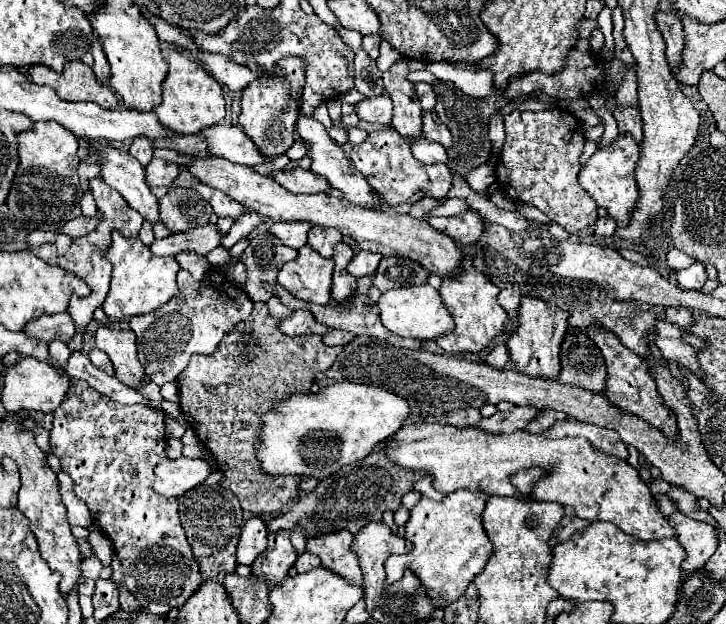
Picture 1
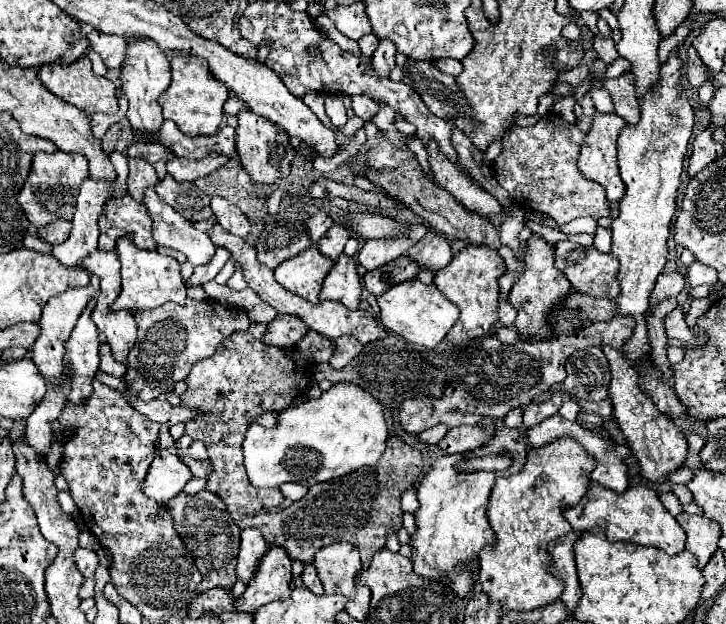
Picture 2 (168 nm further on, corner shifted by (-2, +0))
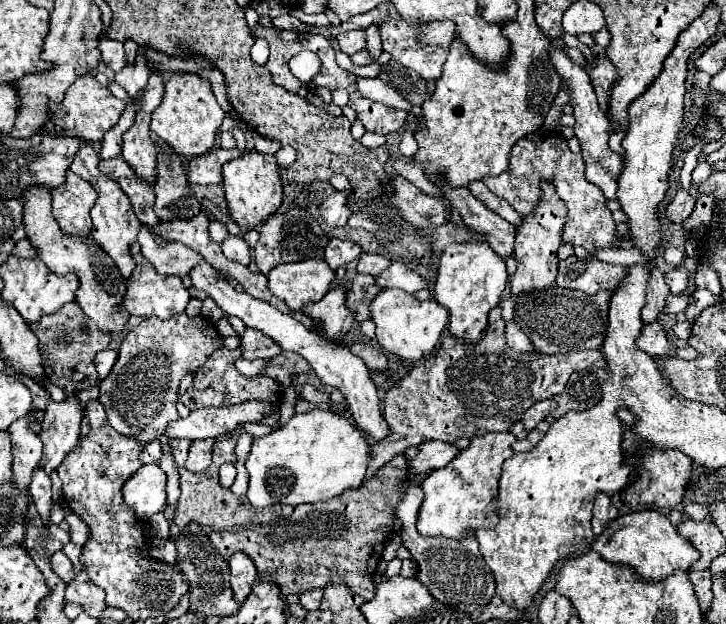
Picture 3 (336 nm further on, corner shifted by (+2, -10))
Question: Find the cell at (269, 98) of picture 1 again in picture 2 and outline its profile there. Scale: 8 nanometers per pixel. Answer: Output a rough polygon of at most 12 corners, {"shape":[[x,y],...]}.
{"shape":[[248,110],[238,114],[236,152],[258,184],[290,174],[288,134]]}

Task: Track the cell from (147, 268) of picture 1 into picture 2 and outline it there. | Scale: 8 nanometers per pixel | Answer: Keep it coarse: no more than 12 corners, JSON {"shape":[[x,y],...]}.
{"shape":[[118,240],[122,292],[112,310],[184,304],[180,264]]}

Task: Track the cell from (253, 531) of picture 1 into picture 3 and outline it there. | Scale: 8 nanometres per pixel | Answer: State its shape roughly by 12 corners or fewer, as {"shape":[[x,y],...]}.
{"shape":[[242,554],[230,556],[230,584],[242,604],[258,582],[254,562]]}

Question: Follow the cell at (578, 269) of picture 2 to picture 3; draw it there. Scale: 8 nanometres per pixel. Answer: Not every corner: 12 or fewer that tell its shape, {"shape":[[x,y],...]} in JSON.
{"shape":[[594,256],[560,260],[560,288],[596,294],[614,290],[626,266]]}

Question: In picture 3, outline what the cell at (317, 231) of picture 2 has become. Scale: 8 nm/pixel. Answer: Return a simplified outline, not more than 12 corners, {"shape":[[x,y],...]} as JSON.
{"shape":[[336,192],[320,204],[320,214],[330,228],[346,226],[352,216],[350,196]]}

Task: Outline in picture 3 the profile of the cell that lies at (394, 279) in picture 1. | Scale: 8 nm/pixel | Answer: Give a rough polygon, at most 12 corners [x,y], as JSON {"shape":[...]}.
{"shape":[[358,274],[346,294],[358,322],[370,318],[370,302],[382,288],[370,274]]}

